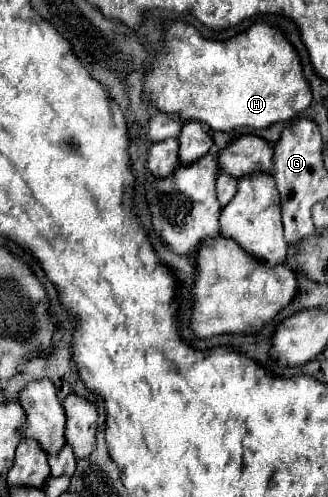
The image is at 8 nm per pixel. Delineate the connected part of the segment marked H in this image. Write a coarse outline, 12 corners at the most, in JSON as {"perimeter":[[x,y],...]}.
{"perimeter":[[267,24],[231,40],[167,26],[145,76],[161,112],[267,128],[311,104]]}

